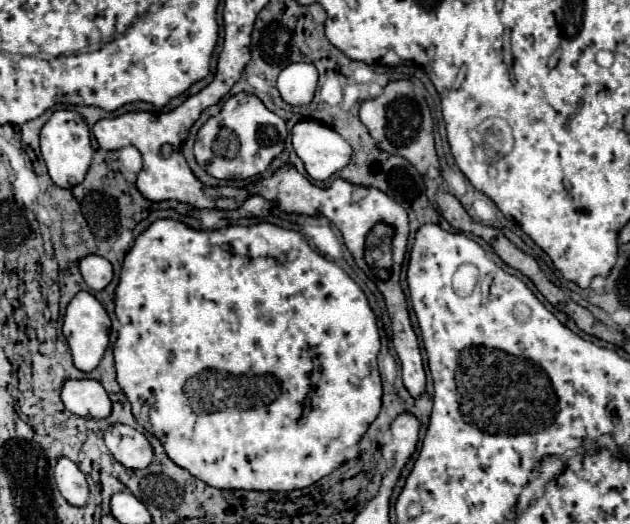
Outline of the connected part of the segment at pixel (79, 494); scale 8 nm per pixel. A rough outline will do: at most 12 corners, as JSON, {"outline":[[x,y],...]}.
{"outline":[[59,458],[55,482],[63,498],[83,506],[89,496],[85,474]]}

